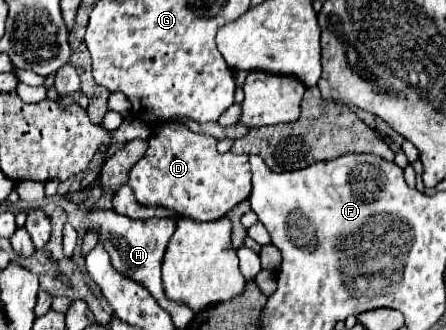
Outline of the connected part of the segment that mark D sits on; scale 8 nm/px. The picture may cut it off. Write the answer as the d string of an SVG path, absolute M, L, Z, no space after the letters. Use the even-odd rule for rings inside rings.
M184 123L160 125L150 139L146 155L132 167L128 179L142 205L166 207L194 221L216 221L250 197L248 155L218 153L214 137L192 133Z

